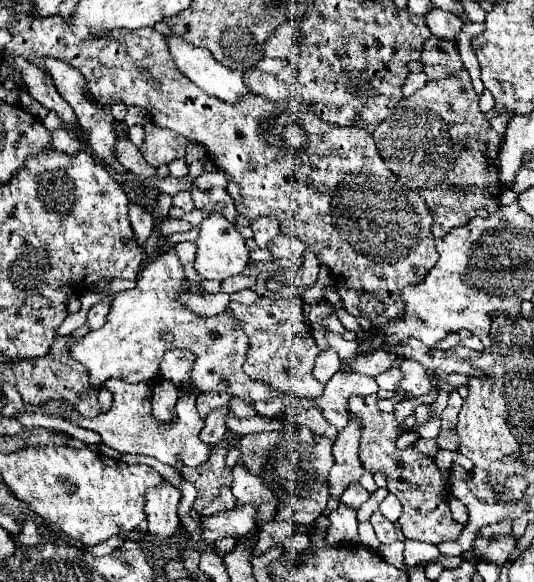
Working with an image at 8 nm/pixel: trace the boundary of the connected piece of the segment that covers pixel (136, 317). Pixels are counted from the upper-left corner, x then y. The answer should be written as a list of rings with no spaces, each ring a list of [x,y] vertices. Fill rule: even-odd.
[[[169,249],[167,253],[161,253],[161,255],[153,257],[153,261],[145,263],[143,271],[137,277],[137,285],[133,289],[115,295],[105,325],[97,331],[89,331],[79,343],[73,345],[73,351],[71,351],[73,359],[79,361],[89,371],[91,387],[101,389],[107,379],[123,379],[127,383],[145,383],[159,375],[159,363],[161,363],[161,357],[165,351],[169,351],[173,347],[185,347],[197,355],[193,371],[191,371],[191,381],[195,383],[195,387],[199,391],[225,391],[229,395],[241,397],[247,403],[267,401],[275,395],[283,395],[283,393],[277,393],[275,389],[269,389],[269,385],[265,385],[261,381],[251,381],[243,373],[245,347],[249,343],[247,343],[247,337],[241,333],[241,329],[237,329],[237,319],[231,313],[225,311],[215,317],[201,317],[201,315],[185,309],[177,301],[177,295],[181,293],[181,287],[183,287],[183,279],[185,279],[185,273],[175,255],[175,249]]]

